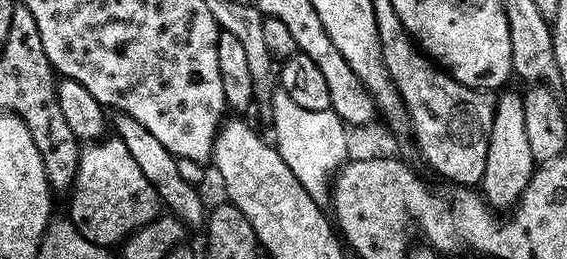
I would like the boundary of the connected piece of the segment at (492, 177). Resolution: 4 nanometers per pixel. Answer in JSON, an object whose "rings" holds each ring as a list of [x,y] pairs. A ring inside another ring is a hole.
{"rings":[[[502,91],[496,97],[491,122],[491,138],[487,142],[487,166],[479,185],[485,203],[494,210],[509,210],[521,199],[527,182],[531,182],[535,165],[527,142],[527,129],[523,119],[523,95],[518,92]]]}

